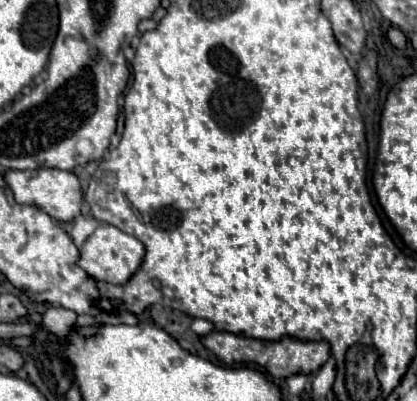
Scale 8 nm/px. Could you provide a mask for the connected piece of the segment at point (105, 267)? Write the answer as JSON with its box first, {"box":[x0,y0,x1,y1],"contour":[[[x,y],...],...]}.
{"box":[77,225,145,285],"contour":[[[105,225],[105,227],[99,227],[87,239],[87,243],[81,247],[81,259],[77,265],[87,275],[91,275],[95,281],[107,281],[113,285],[123,285],[133,277],[133,273],[137,273],[137,269],[143,263],[143,257],[145,257],[145,245],[141,241],[137,241],[137,237],[123,233],[121,229],[117,229],[113,225]]]}

